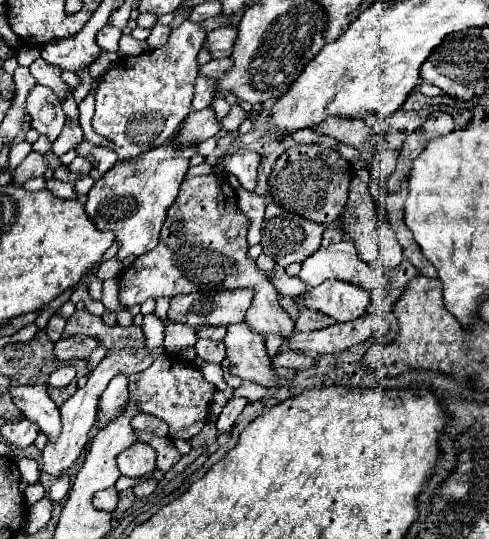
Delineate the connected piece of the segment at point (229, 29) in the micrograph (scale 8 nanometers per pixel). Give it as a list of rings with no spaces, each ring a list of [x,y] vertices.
[[[224,26],[206,36],[206,46],[212,58],[228,58],[236,42],[236,26]]]

